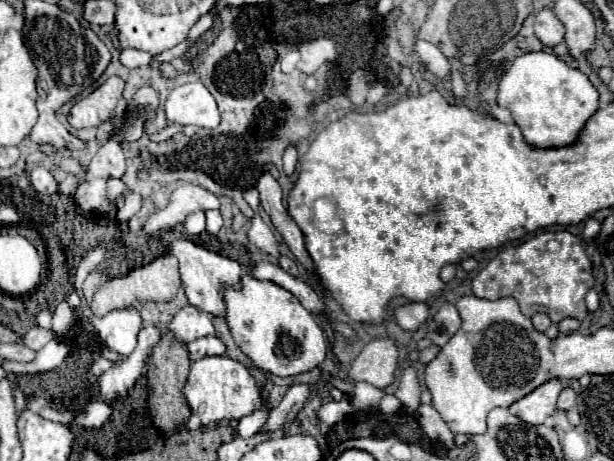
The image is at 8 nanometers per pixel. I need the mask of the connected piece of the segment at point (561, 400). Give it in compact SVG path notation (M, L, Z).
M570 387L562 389L562 393L560 393L560 397L558 397L558 409L568 411L568 409L574 407L574 403L576 403L576 393L574 393Z

